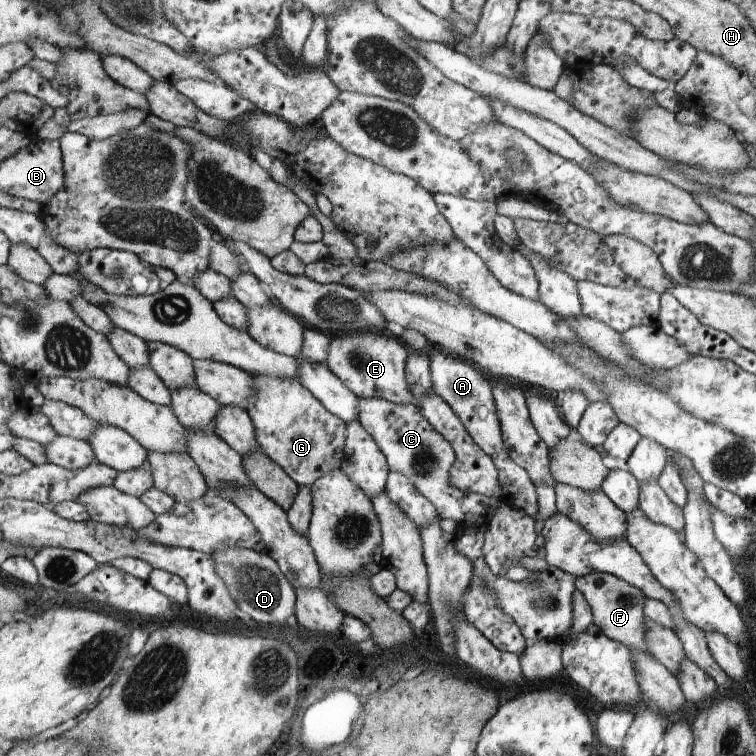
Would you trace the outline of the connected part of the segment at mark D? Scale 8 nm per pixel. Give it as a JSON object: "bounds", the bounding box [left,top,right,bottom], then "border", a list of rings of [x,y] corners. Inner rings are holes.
{"bounds":[211,547,298,624],"border":[[[231,547],[223,550],[217,549],[211,556],[215,559],[217,572],[227,583],[239,609],[261,624],[294,623],[298,602],[297,592],[269,552]]]}

